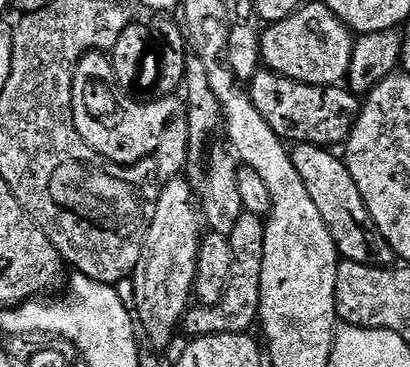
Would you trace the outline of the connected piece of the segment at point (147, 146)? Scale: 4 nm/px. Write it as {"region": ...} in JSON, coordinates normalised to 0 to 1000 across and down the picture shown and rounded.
{"region":[[[256,144],[207,147],[185,174],[176,218],[176,316],[185,360],[195,360],[215,403],[288,458],[327,452],[373,425],[400,349],[439,300],[437,270],[424,262],[385,262],[378,278],[334,278],[295,253],[305,256],[280,232],[278,191]]]}

